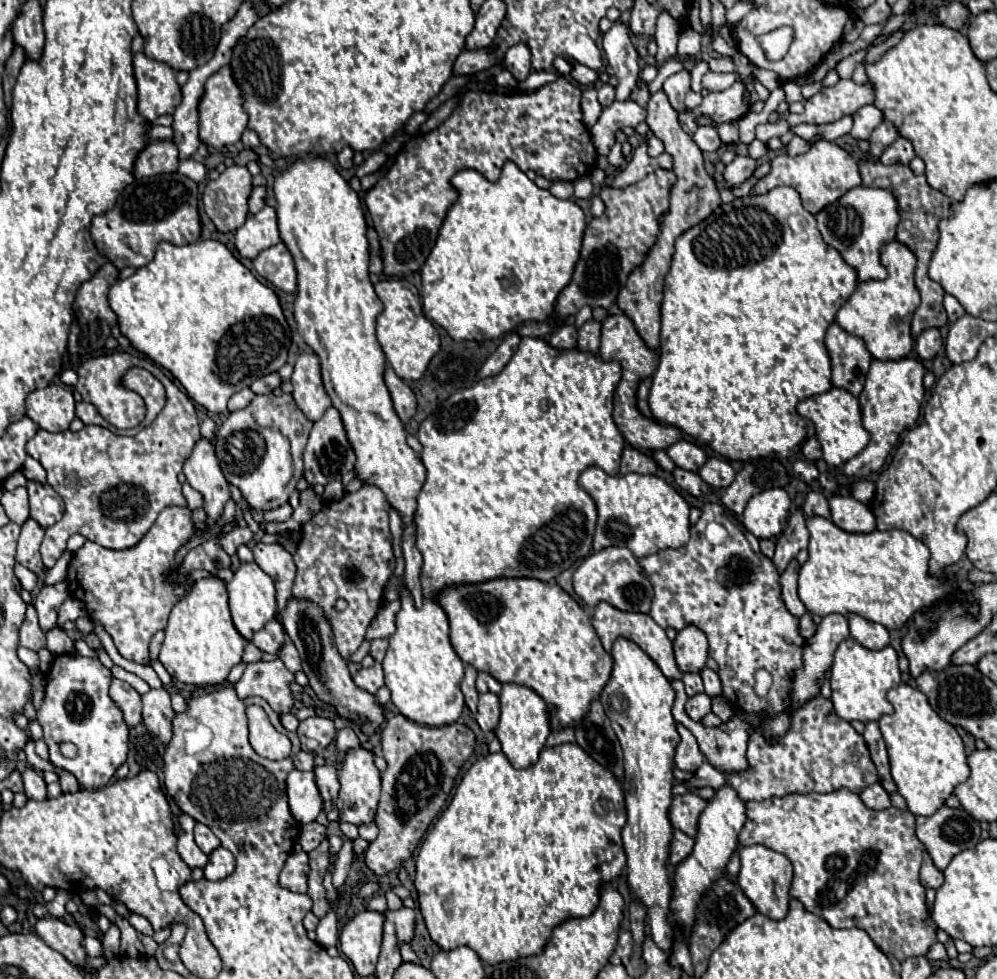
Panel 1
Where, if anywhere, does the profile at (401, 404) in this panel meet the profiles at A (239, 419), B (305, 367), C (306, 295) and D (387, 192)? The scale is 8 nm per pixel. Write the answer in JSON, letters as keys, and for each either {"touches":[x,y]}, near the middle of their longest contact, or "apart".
{"A":"apart","B":"apart","C":{"touches":[391,397]},"D":"apart"}

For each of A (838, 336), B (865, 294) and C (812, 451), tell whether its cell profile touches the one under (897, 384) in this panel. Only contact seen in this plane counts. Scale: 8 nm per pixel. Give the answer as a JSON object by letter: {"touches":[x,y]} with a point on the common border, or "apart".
{"A":{"touches":[865,378]},"B":{"touches":[890,359]},"C":"apart"}

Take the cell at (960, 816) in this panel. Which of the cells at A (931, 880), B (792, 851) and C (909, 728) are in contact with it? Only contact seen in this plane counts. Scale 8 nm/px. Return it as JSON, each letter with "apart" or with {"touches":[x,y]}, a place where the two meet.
{"A":{"touches":[933,861]},"B":{"touches":[917,836]},"C":{"touches":[930,815]}}

